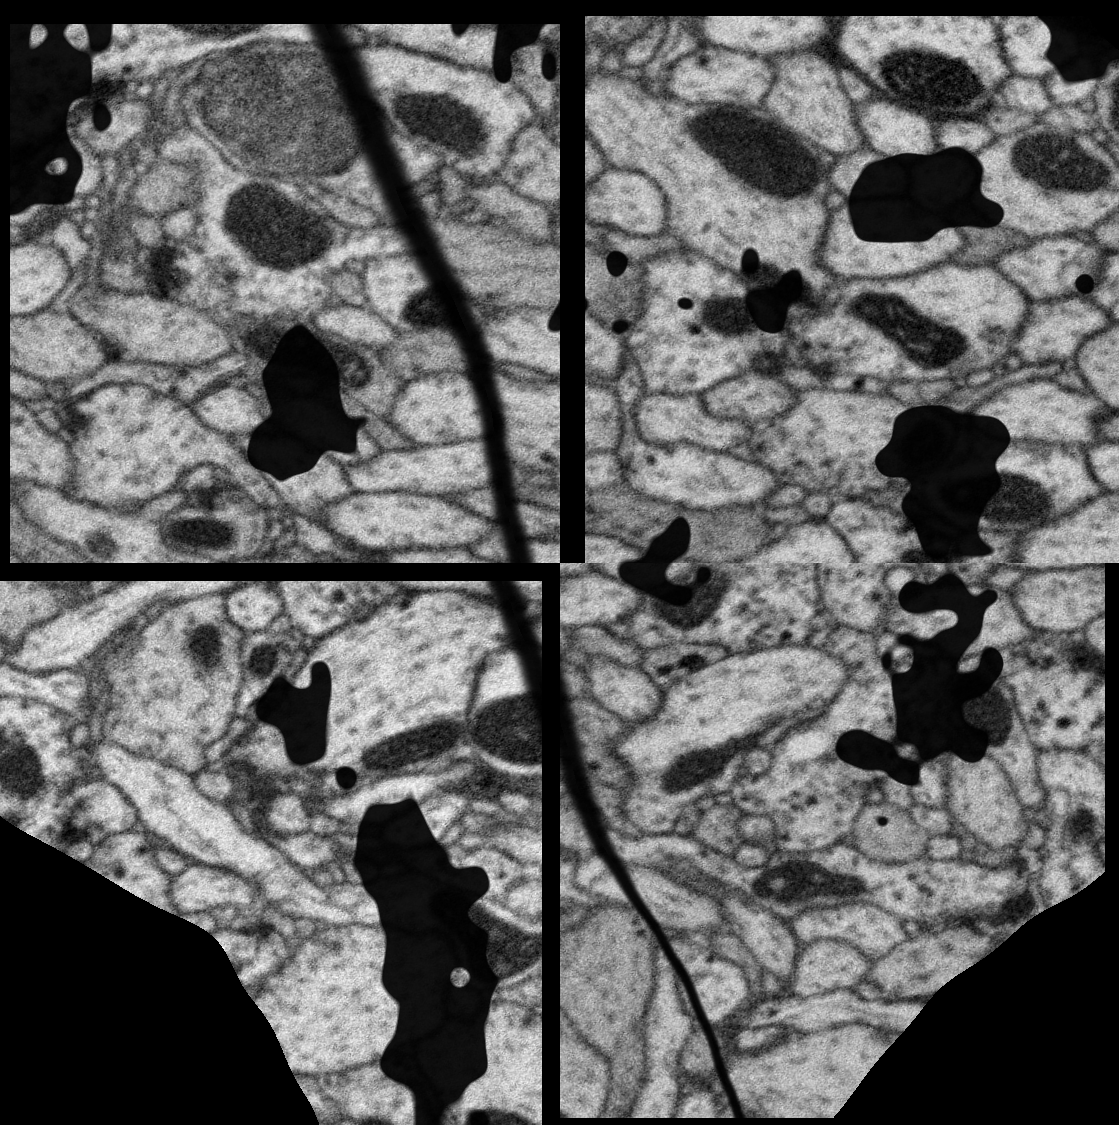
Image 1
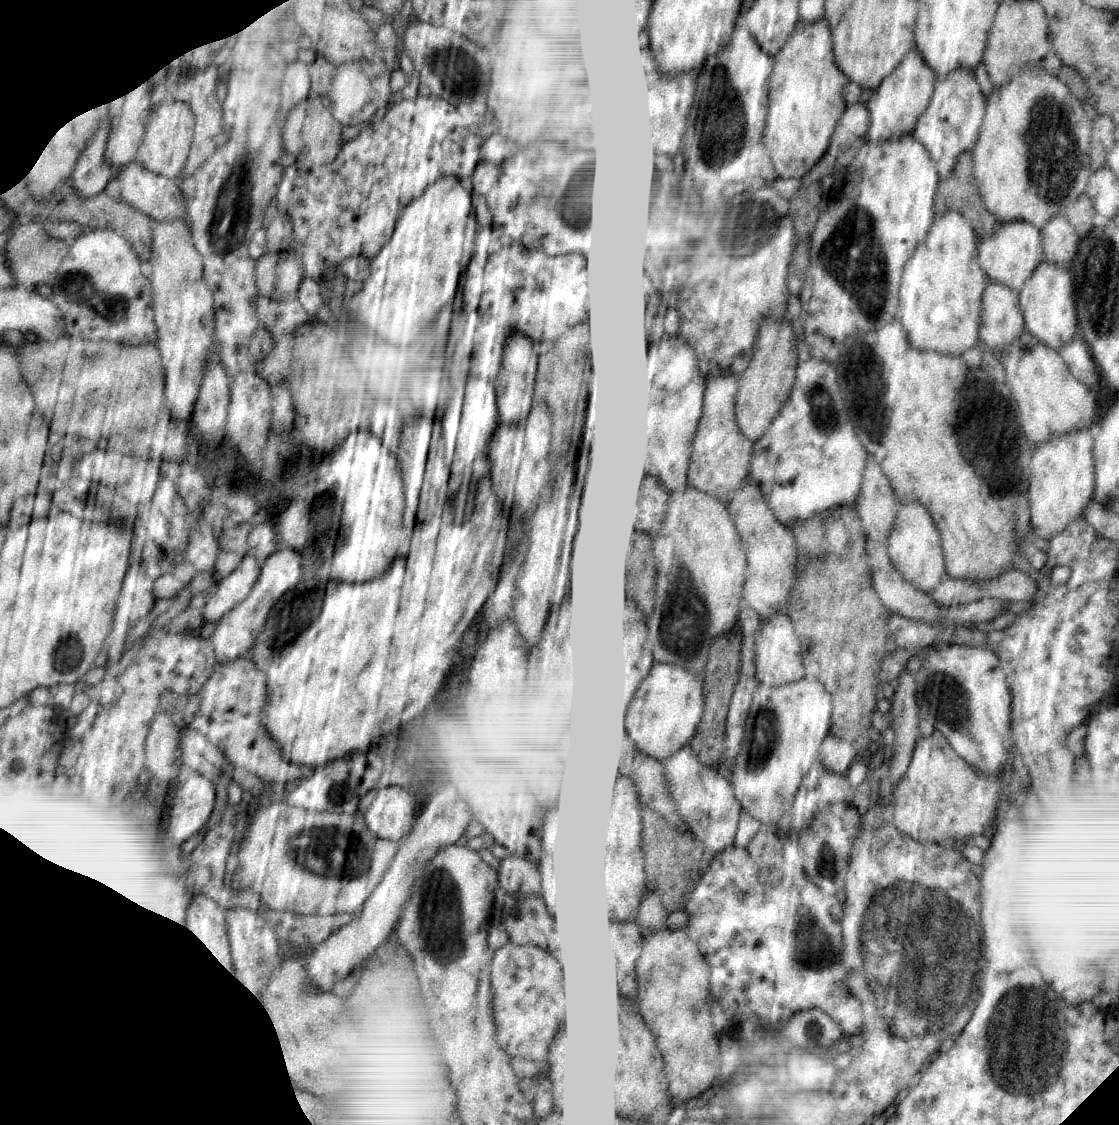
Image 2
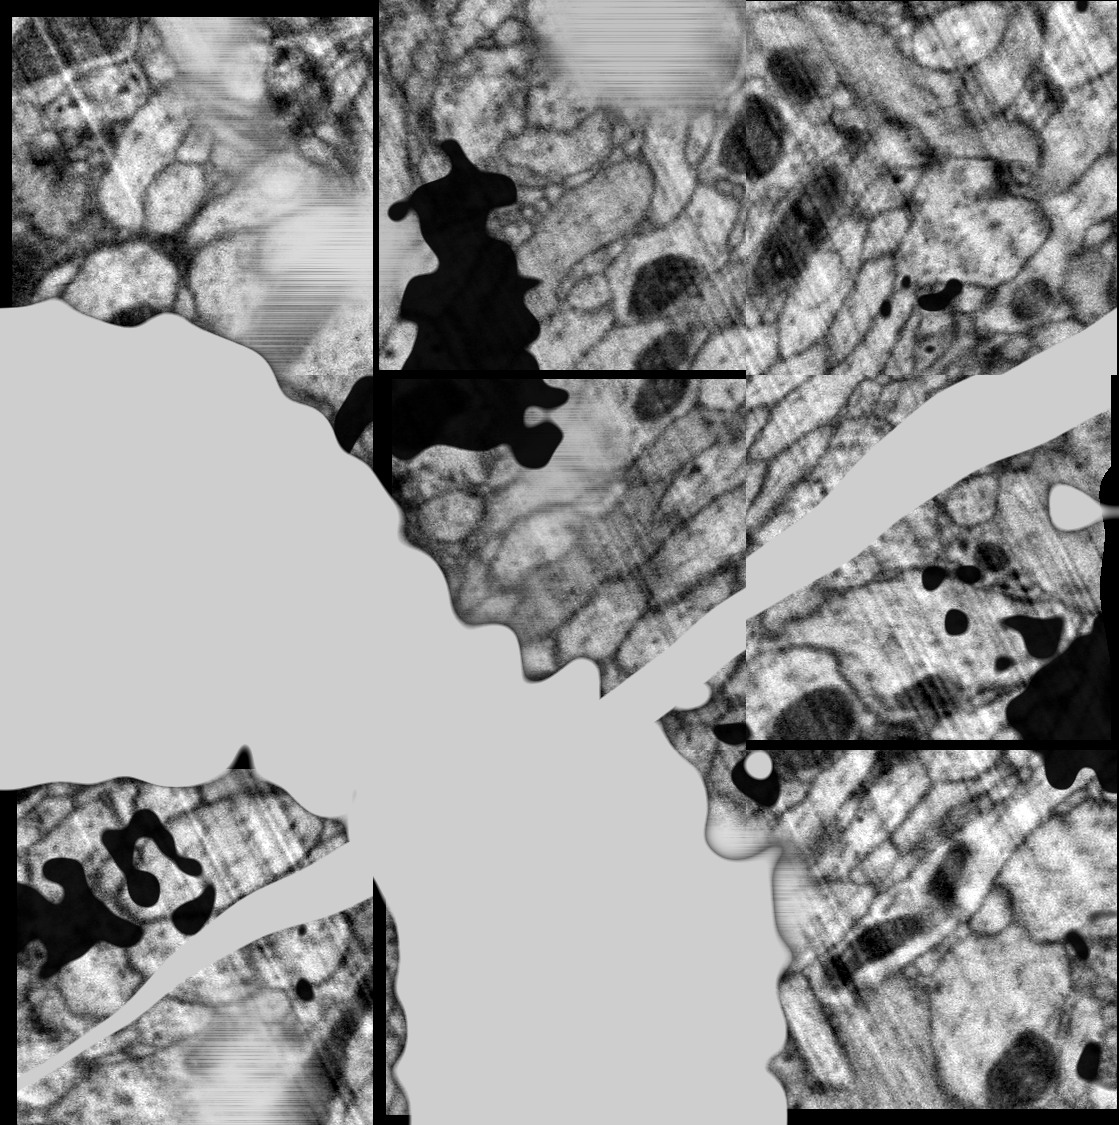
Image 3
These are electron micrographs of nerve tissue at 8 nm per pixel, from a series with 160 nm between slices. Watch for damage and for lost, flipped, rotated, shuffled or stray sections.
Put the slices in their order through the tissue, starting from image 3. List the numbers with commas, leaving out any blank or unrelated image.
3, 1, 2

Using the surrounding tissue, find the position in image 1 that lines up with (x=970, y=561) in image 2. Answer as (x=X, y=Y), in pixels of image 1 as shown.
(x=650, y=151)

